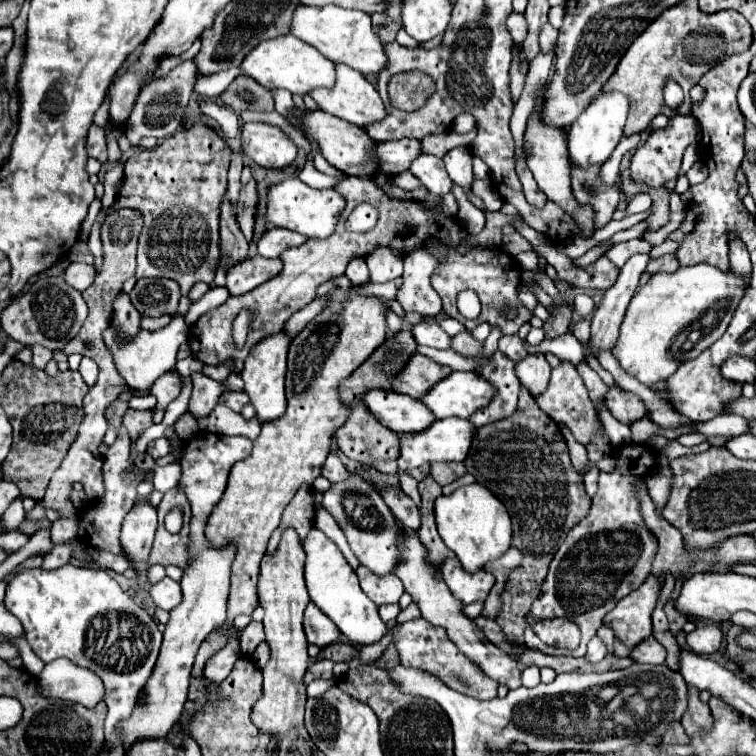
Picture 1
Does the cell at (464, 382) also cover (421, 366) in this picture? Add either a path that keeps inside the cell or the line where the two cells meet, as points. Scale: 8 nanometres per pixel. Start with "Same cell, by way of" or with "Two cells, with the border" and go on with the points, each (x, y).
Two cells, with the border (419, 399), (431, 389), (431, 386), (435, 385), (435, 382), (440, 382), (443, 378), (449, 377), (449, 374), (452, 372)

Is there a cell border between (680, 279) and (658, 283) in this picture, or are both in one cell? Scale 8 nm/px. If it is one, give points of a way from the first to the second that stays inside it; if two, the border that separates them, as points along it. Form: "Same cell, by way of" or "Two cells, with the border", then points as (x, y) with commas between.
Same cell, by way of (669, 283)

